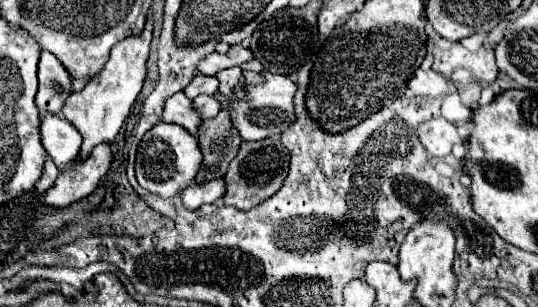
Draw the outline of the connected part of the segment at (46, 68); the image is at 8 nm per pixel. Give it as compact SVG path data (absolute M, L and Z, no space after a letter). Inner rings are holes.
M42 51L40 63L38 63L38 93L36 93L36 105L40 111L58 115L64 107L66 99L72 95L72 75L66 71L66 67L58 61L58 57L50 51Z

